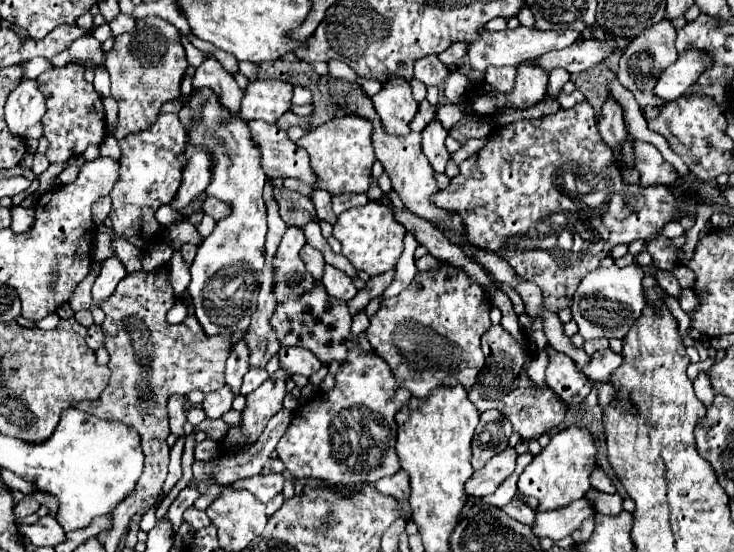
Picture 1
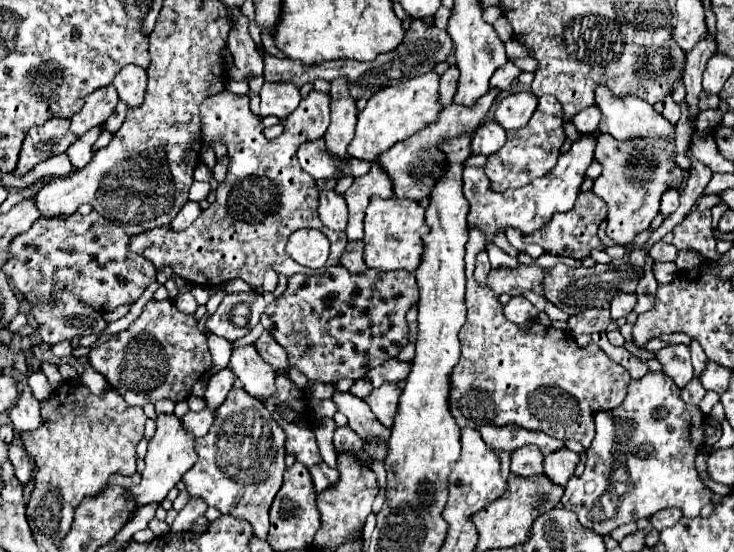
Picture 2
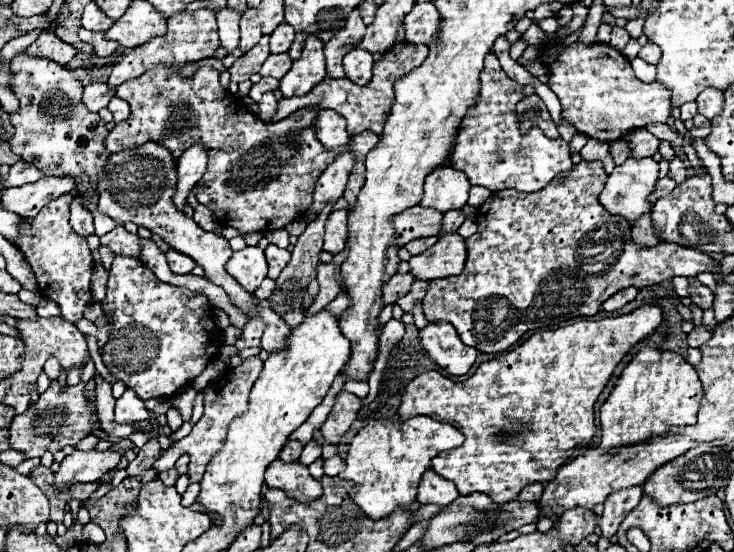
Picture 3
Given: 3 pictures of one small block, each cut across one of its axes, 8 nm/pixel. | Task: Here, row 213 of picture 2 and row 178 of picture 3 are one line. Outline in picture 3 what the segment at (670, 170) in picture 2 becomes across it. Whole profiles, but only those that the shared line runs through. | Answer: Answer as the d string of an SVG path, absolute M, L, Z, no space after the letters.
M628 158L624 164L616 166L614 172L608 176L606 188L600 194L600 204L614 216L622 216L626 218L630 224L636 224L638 218L642 218L644 214L652 212L652 206L648 202L648 196L654 192L656 182L658 182L658 162L654 162L652 158Z

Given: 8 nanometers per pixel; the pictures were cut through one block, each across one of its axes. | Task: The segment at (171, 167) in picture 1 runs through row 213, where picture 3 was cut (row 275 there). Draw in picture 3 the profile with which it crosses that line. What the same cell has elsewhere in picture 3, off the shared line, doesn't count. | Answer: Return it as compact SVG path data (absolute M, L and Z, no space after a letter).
M114 256L104 302L106 308L112 310L110 322L114 324L114 330L110 334L110 340L102 348L102 362L106 364L110 374L116 376L116 380L122 380L128 388L138 392L142 400L174 396L178 394L178 390L190 386L220 348L220 344L214 344L216 324L210 316L210 304L206 296L160 282L140 258Z

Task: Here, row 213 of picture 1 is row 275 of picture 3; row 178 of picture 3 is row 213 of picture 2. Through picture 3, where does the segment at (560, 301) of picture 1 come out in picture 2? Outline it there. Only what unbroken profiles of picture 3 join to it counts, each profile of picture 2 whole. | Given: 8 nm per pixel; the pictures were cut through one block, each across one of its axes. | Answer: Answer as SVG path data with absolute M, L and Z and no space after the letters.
M592 190L580 191L572 210L564 214L554 214L554 218L542 226L540 230L524 236L524 242L532 242L544 248L544 252L552 256L572 256L572 258L588 258L592 250L604 250L606 246L598 238L598 228L602 220L606 218L607 206L601 198L598 198Z

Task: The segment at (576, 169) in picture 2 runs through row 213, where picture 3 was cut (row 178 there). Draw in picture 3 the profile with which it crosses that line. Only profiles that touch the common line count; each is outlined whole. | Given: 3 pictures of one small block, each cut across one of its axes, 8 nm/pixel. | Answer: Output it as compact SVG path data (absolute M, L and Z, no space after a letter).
M488 54L484 70L480 72L480 92L476 104L462 118L456 136L456 146L450 166L466 172L472 184L486 186L492 192L516 188L520 192L538 192L548 186L556 176L572 170L570 146L564 140L550 140L540 130L530 130L526 136L518 132L514 106L524 98L522 86L506 76L500 68L496 54Z

